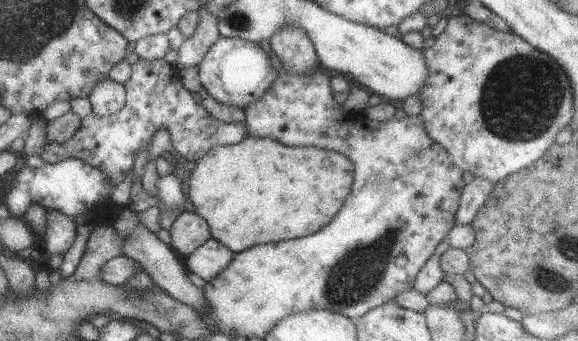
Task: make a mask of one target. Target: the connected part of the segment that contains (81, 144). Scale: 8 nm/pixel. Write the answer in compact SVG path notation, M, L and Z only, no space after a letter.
M162 58L152 61L138 59L131 65L129 78L123 85L126 89L126 103L117 112L102 117L95 113L87 114L80 120L70 139L61 144L47 143L40 158L45 163L79 159L103 171L115 187L132 168L135 153L142 149L147 151L149 141L159 128L165 128L171 134L172 149L176 154L193 162L216 146L238 143L248 135L243 123L224 123L210 117L180 83L175 68Z

